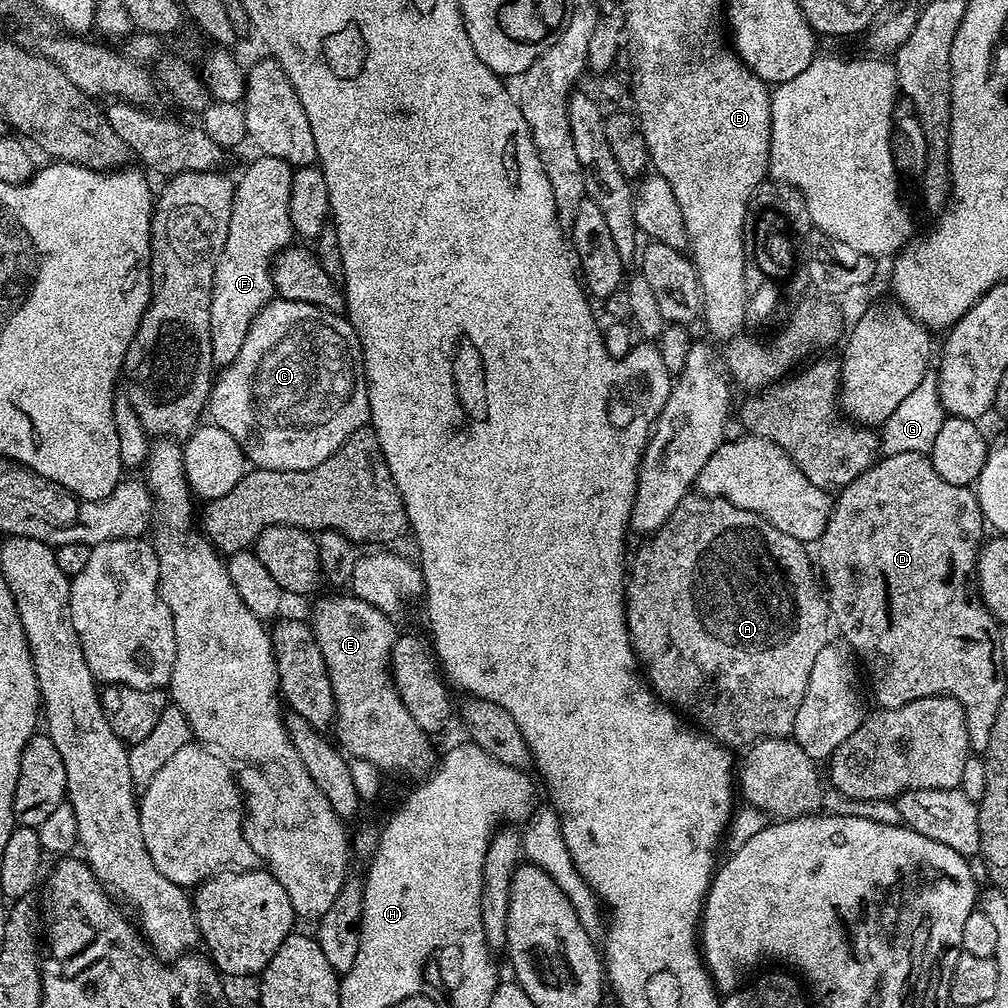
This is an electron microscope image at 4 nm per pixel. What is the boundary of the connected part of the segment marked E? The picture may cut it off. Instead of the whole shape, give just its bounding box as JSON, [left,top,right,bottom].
[310,594,433,774]

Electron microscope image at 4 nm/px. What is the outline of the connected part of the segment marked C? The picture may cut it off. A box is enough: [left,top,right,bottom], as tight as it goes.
[206,298,369,470]

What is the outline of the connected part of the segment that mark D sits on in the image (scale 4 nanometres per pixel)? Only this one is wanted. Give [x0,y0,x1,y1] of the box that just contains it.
[818,453,1006,754]

